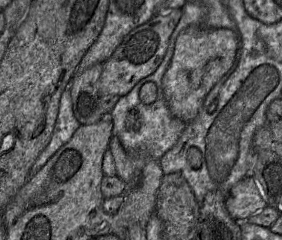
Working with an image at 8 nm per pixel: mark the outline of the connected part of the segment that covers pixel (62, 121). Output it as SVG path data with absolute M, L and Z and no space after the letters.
M70 85L66 87L59 104L59 112L54 126L51 140L39 154L32 169L31 175L38 171L65 143L67 143L79 128L81 123L73 113Z

